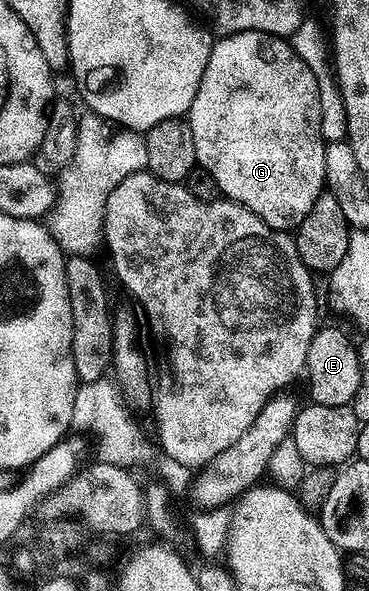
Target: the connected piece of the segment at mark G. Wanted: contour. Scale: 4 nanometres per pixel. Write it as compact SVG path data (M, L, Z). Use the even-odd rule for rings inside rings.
M242 31L236 35L224 35L216 38L211 45L209 65L205 65L205 73L201 73L201 85L197 85L197 93L191 102L189 122L193 133L195 146L195 162L198 166L213 173L213 181L217 181L220 196L226 197L232 203L240 203L249 209L265 225L278 231L290 232L298 228L299 223L313 207L319 195L324 194L327 178L325 177L325 149L327 143L323 139L323 111L319 100L319 85L321 80L314 76L312 69L301 59L291 47L290 42L282 35L270 35L264 31Z

